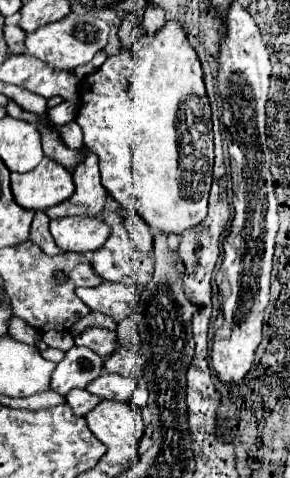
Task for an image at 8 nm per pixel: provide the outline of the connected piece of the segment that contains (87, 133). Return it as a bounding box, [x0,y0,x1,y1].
[76,22,214,232]

